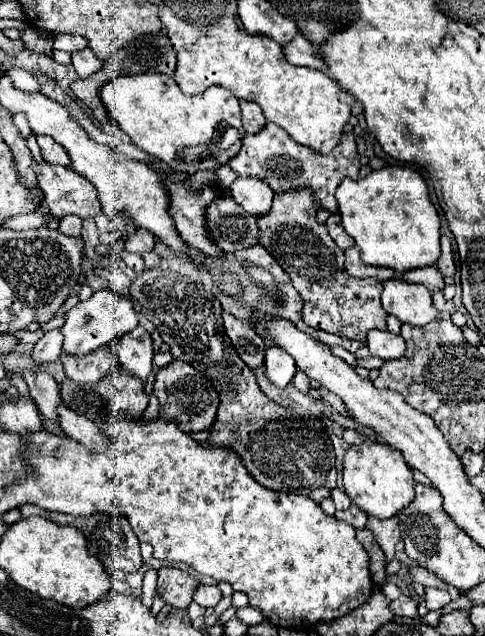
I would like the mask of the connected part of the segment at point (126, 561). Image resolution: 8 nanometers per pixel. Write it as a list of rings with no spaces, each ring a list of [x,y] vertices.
[[[24,505],[20,507],[24,517],[32,517],[32,515],[40,515],[44,519],[56,521],[60,525],[74,525],[76,529],[80,529],[90,545],[92,555],[96,555],[104,567],[110,569],[118,569],[124,573],[136,571],[142,565],[142,557],[140,557],[140,541],[136,539],[136,535],[132,535],[132,527],[128,523],[126,517],[108,517],[108,513],[94,513],[94,515],[86,515],[86,517],[74,517],[74,515],[64,515],[64,513],[48,513],[44,509],[38,509],[36,505]]]

